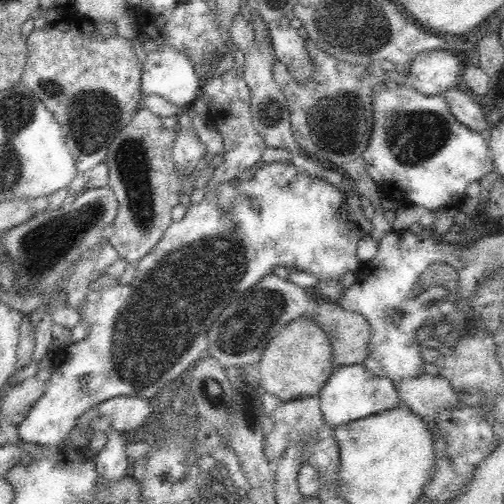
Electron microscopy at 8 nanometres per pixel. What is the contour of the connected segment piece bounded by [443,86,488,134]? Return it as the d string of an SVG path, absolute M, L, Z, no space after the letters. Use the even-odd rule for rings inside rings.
M455 86L450 87L445 96L449 109L460 124L481 134L487 134L486 112L466 92Z

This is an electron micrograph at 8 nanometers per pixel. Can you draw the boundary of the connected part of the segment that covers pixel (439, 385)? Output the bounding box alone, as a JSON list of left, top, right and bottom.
[395,373,458,422]

